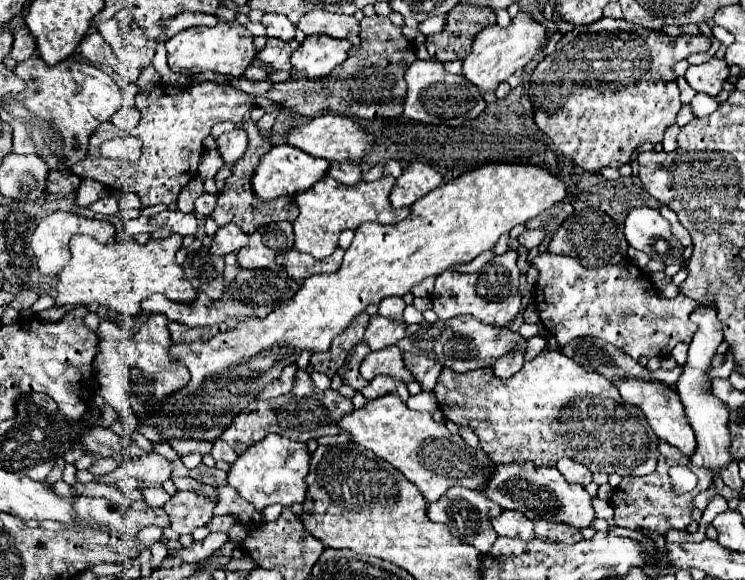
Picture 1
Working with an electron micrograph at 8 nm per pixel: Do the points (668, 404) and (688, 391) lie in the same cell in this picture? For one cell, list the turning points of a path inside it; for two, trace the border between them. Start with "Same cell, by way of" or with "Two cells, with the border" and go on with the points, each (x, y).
Two cells, with the border (674, 386), (680, 399), (681, 407), (684, 409), (685, 419), (689, 422), (696, 437), (697, 446), (691, 457)

